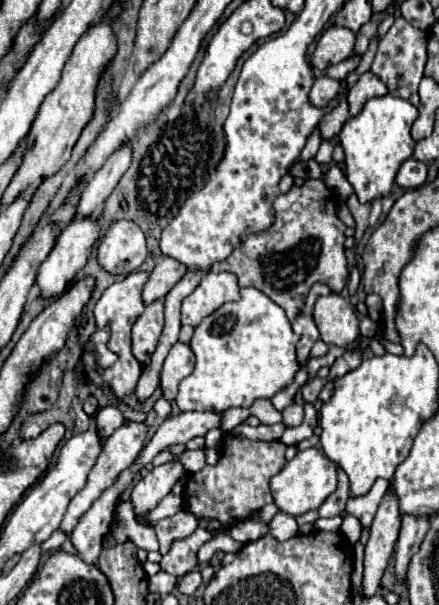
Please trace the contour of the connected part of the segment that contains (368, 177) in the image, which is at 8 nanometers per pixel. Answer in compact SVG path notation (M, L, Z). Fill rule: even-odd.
M385 94L367 100L361 112L343 124L339 132L339 144L345 150L347 180L355 188L359 202L371 202L391 192L399 166L413 154L415 142L411 138L411 124L417 116L419 112L409 100Z

